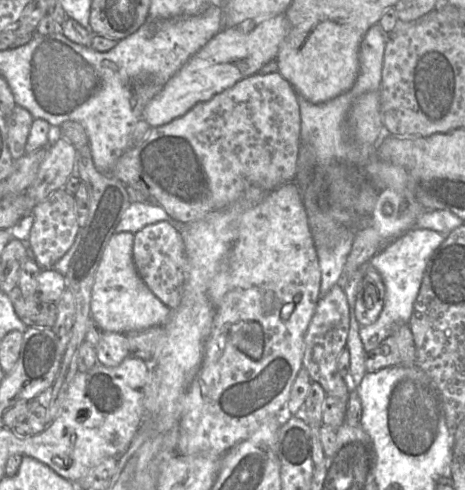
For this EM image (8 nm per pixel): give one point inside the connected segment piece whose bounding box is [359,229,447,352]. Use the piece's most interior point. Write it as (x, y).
(401, 264)

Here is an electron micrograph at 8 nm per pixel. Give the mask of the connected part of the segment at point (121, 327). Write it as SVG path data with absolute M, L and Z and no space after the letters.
M115 233L109 240L95 274L92 288L91 314L105 332L141 331L164 326L172 310L158 299L137 272L133 261L134 234Z

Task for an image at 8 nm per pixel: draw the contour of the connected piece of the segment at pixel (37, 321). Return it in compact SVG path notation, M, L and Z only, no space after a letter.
M18 286L8 295L16 314L26 325L53 328L58 316L56 302L42 300L37 293L23 296Z

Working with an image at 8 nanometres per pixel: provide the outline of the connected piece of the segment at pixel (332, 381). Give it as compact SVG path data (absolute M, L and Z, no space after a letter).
M335 284L318 301L315 313L308 326L305 335L303 368L308 371L312 381L323 387L327 395L347 400L349 400L350 391L347 381L338 370L338 358L346 349L349 327L350 313L347 297L343 288L339 284Z

